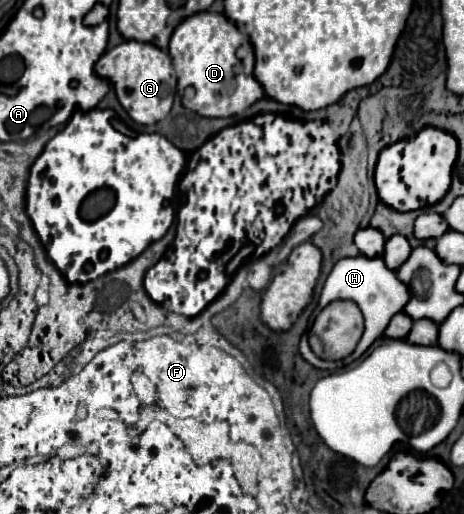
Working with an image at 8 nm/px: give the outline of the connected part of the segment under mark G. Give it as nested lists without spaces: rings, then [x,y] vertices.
[[[126,40],[100,56],[96,72],[114,86],[120,104],[134,122],[156,124],[170,112],[176,92],[176,72],[172,58],[164,50],[146,42]]]

